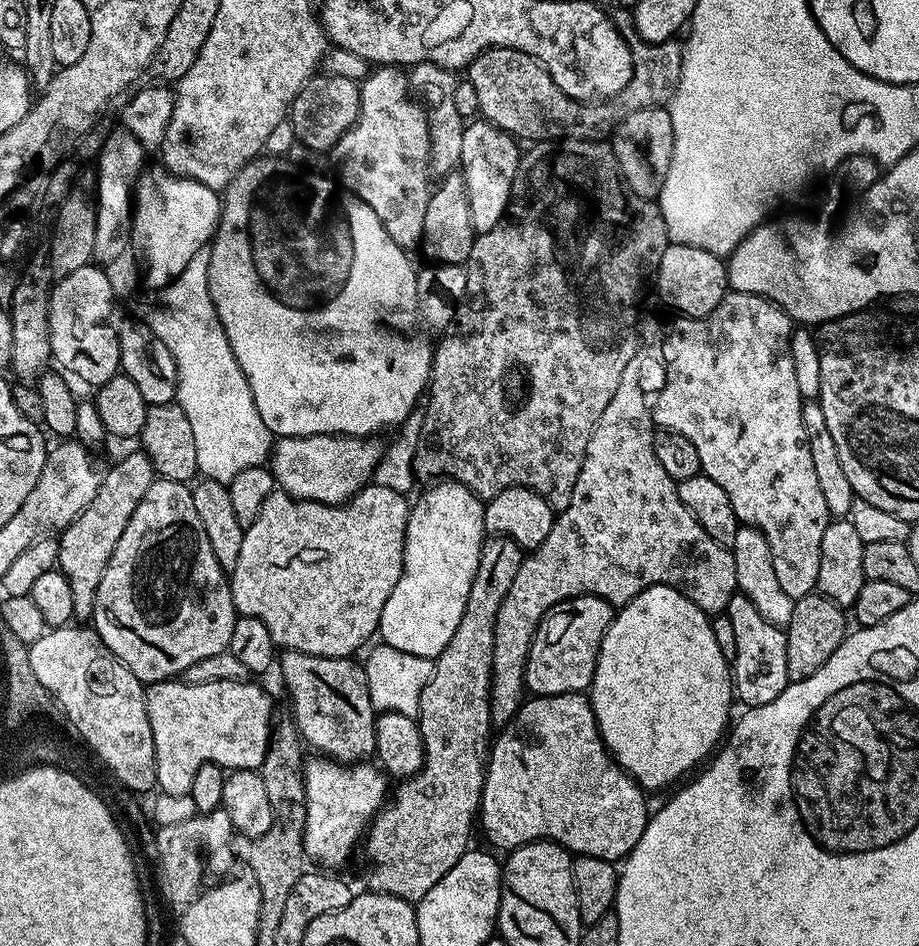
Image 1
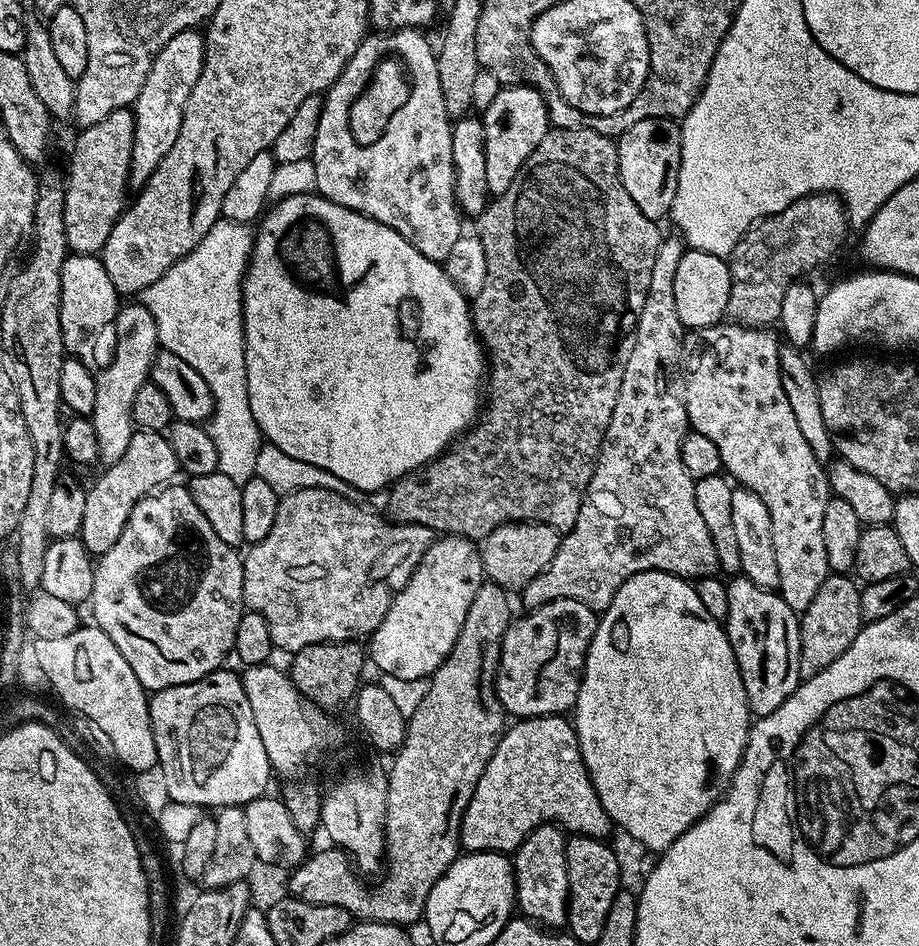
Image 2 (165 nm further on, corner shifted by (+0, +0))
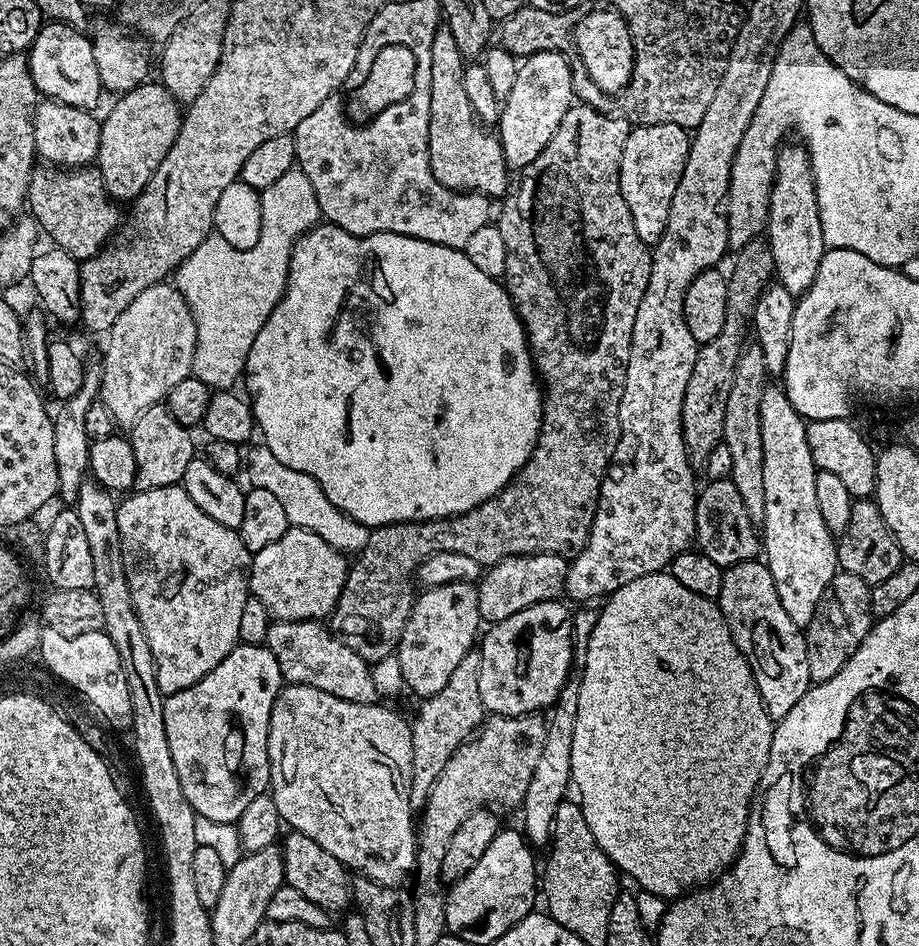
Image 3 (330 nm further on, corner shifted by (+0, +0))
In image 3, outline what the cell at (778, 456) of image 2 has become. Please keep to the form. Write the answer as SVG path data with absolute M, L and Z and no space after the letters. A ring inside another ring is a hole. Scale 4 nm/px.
M765 387L760 399L760 425L762 426L762 483L766 489L762 556L774 578L774 586L778 590L778 598L786 609L786 614L790 614L790 619L804 630L807 629L810 618L814 618L814 610L818 610L818 602L826 586L830 586L830 582L836 577L837 537L826 526L826 521L818 510L818 497L814 491L818 469L814 458L810 458L810 446L806 446L807 423L804 417L796 413L783 387Z

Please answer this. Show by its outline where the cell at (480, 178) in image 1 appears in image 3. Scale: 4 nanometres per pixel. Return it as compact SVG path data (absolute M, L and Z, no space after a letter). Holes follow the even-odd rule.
M563 51L539 52L519 61L518 78L514 78L509 97L502 101L498 135L502 154L509 169L523 170L546 150L546 142L558 130L562 114L574 103L572 97L572 68Z

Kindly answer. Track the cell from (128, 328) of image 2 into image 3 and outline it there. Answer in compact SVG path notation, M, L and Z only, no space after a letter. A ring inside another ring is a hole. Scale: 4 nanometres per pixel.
M165 282L150 286L150 290L142 290L122 314L114 322L114 326L106 333L108 345L104 348L104 360L100 369L99 403L110 410L113 421L120 424L121 429L131 430L134 422L150 410L150 406L161 403L187 376L192 375L192 363L196 353L196 323L192 317L190 306L183 294L177 290L175 283Z

